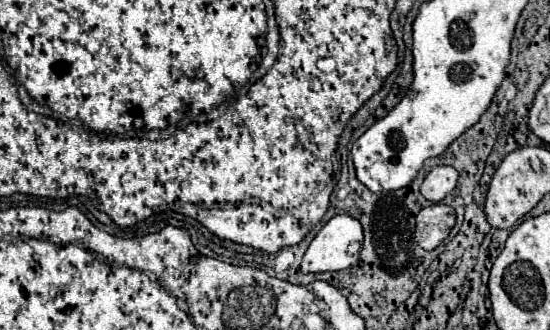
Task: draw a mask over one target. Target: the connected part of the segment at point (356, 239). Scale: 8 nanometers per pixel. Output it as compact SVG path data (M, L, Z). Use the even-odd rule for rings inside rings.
M350 215L332 217L312 239L302 257L302 273L342 271L358 261L362 247L362 225Z

